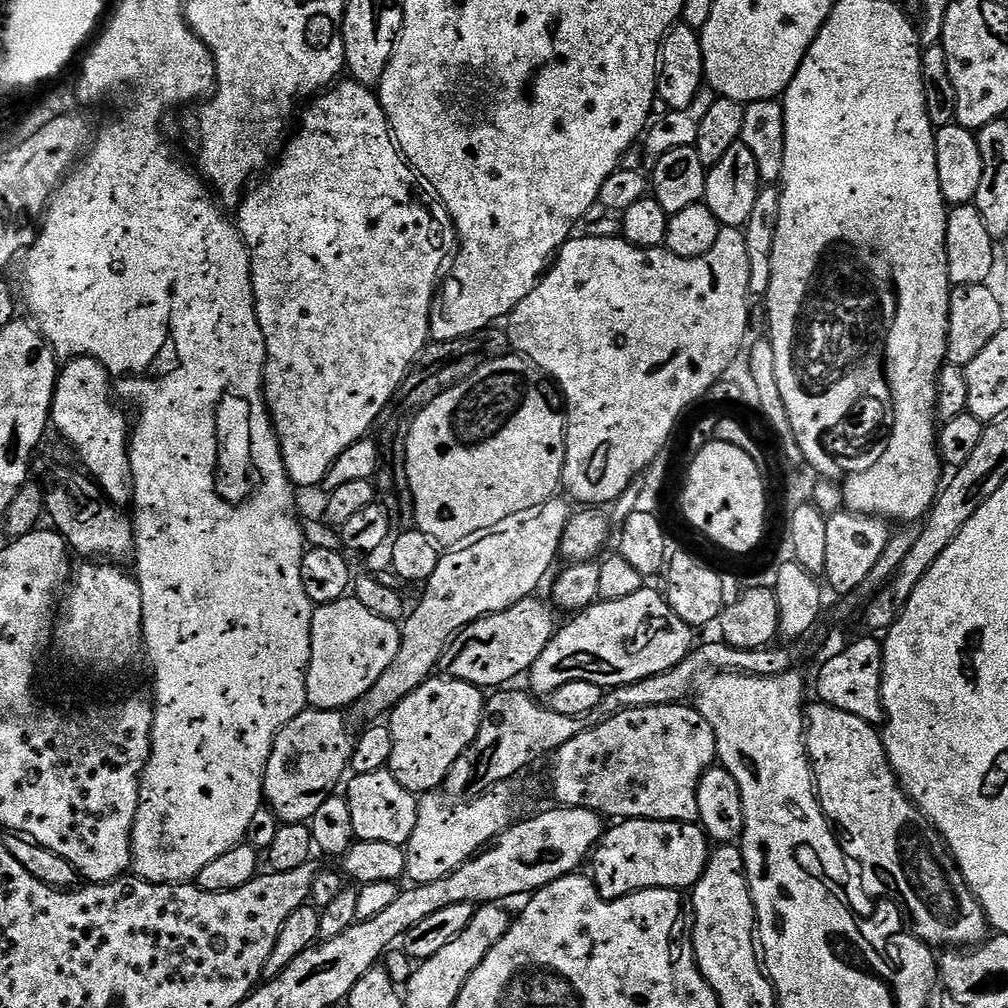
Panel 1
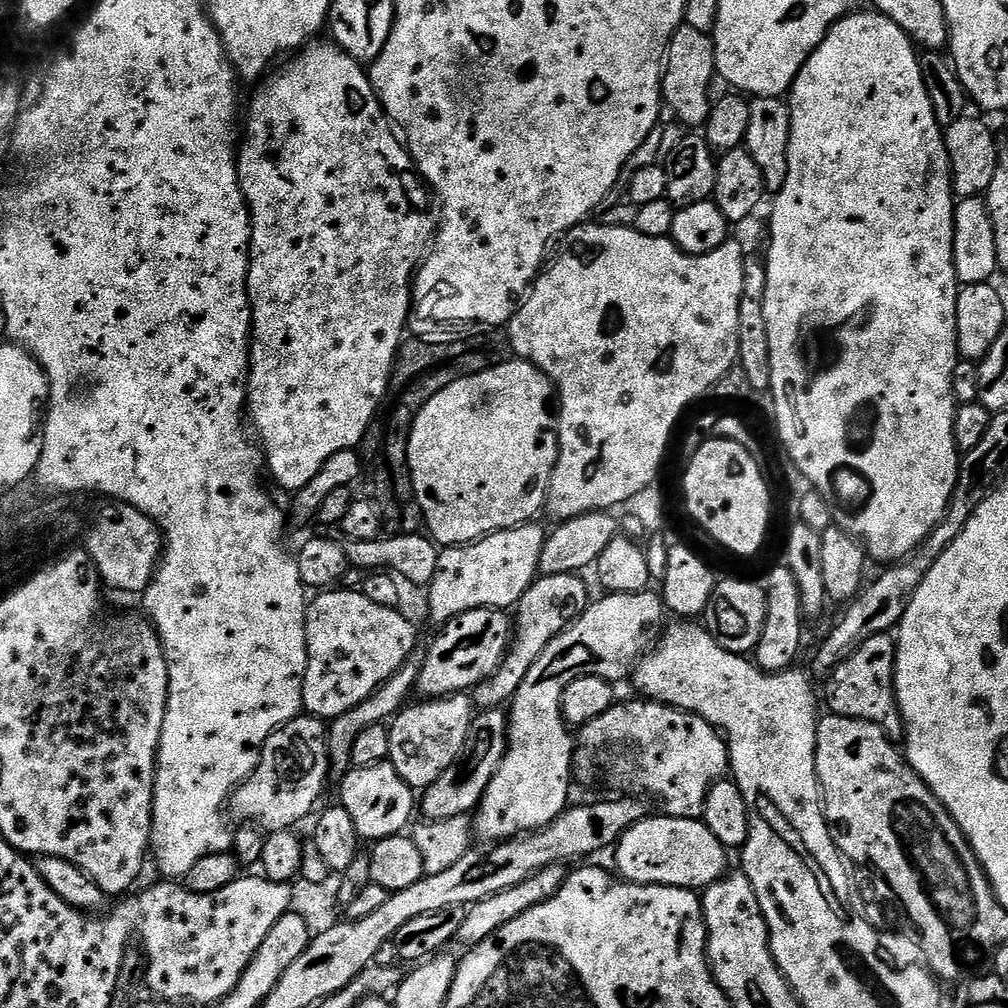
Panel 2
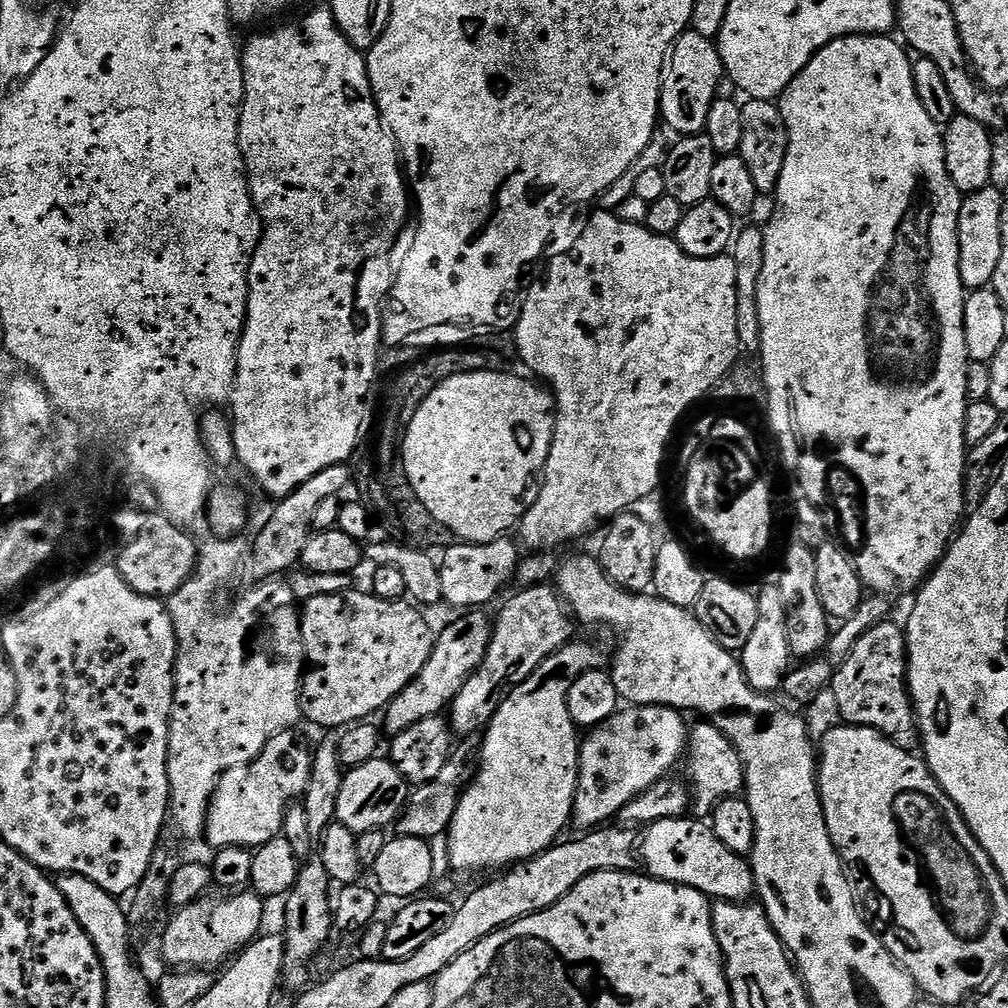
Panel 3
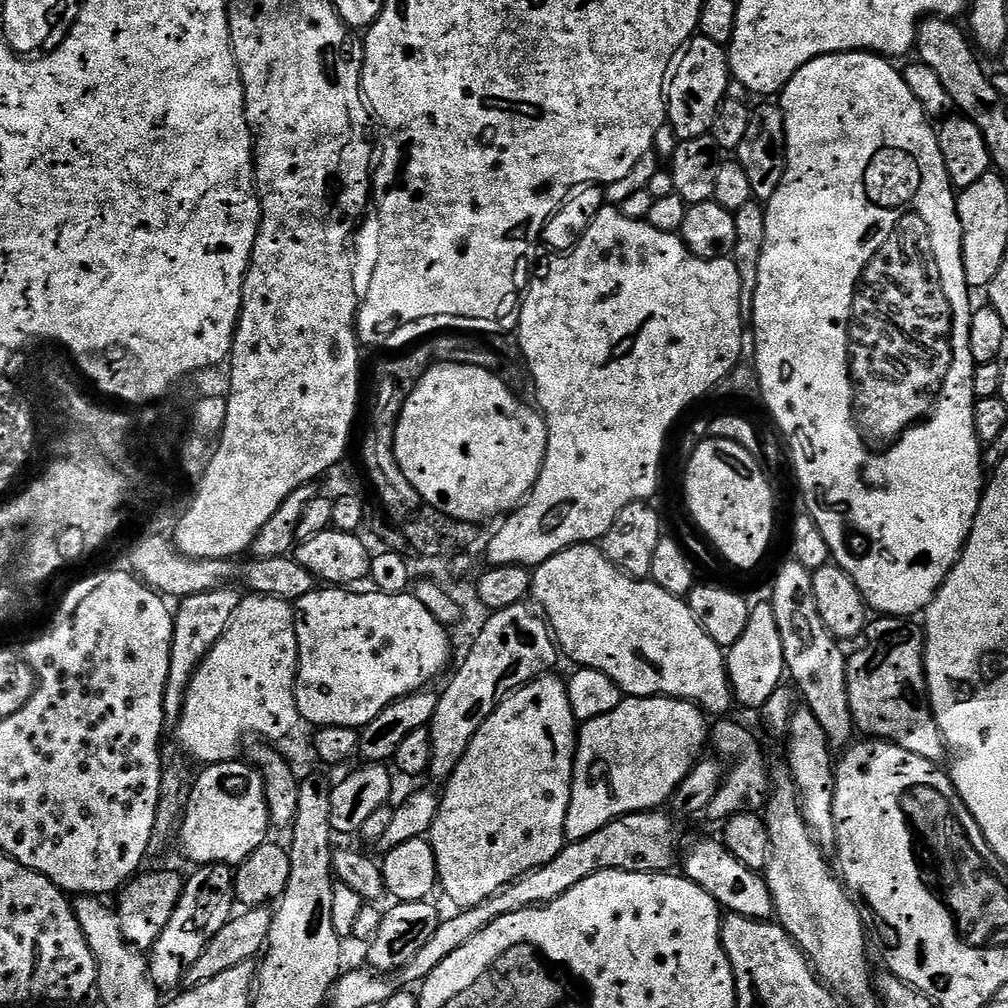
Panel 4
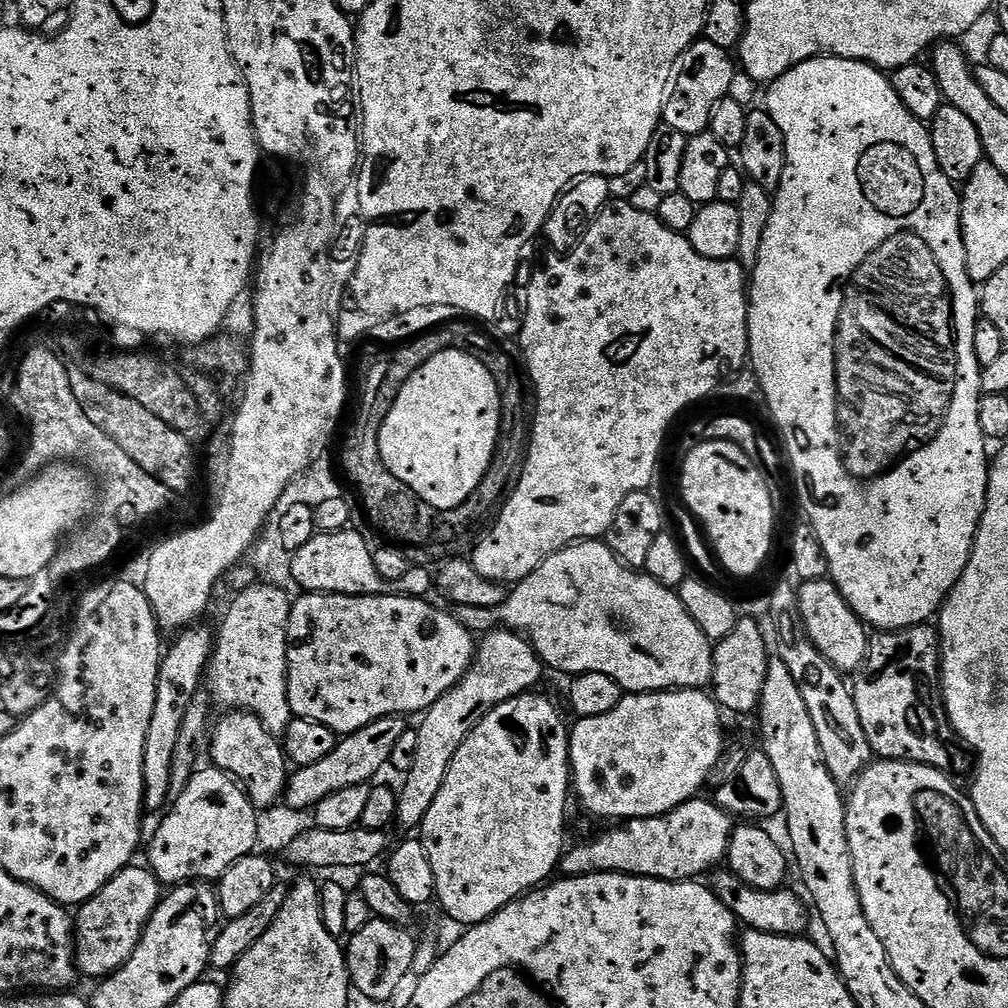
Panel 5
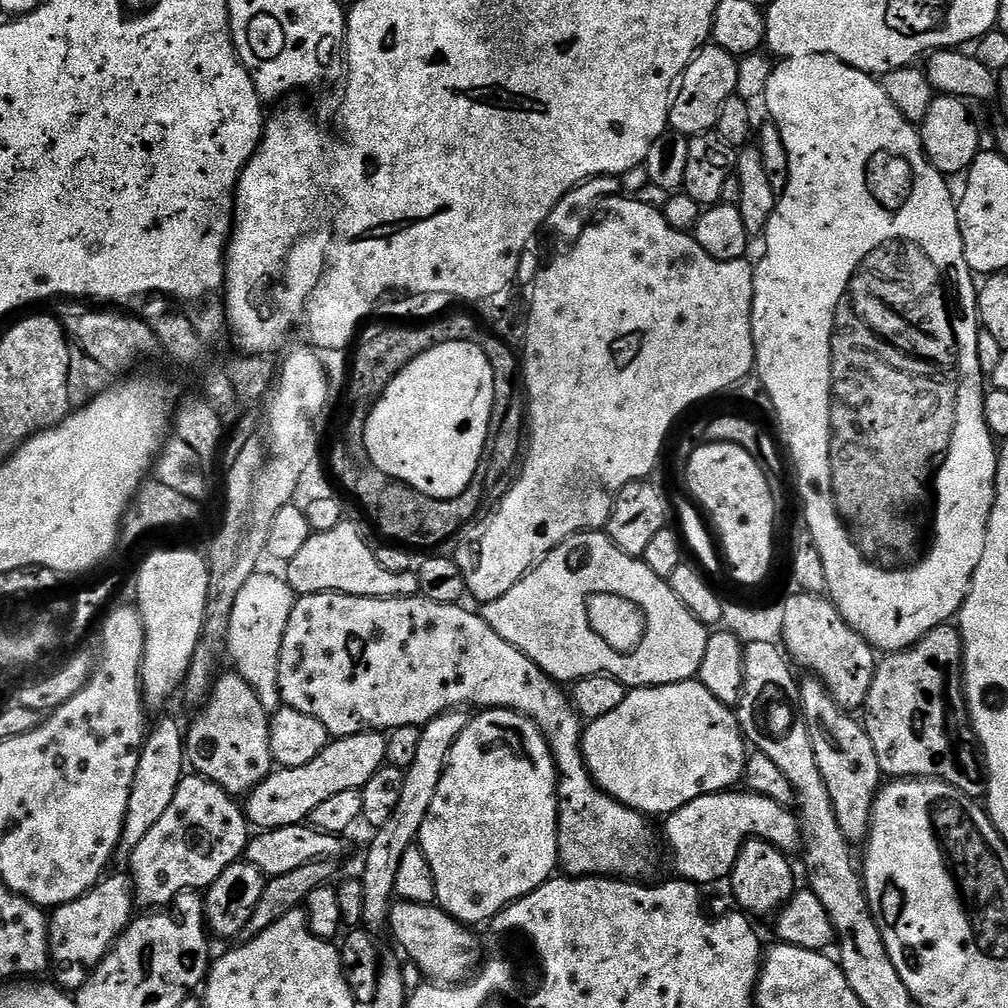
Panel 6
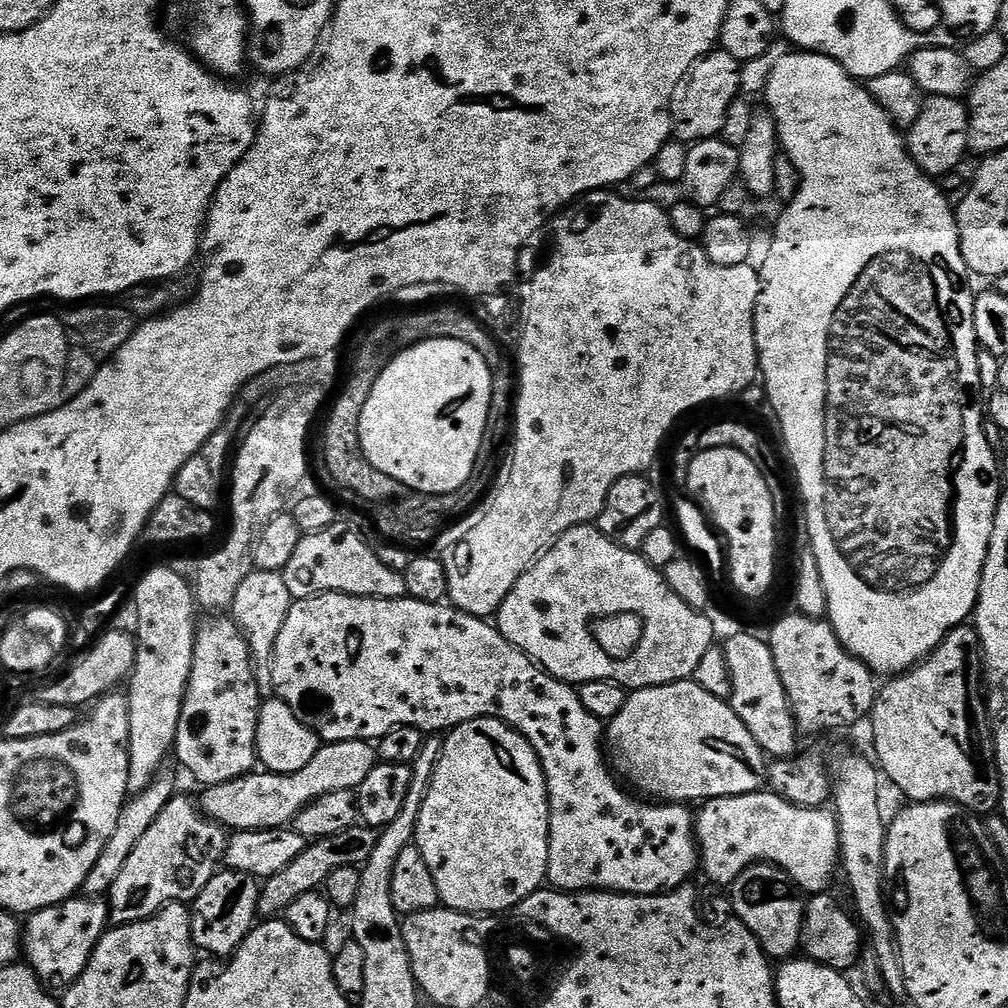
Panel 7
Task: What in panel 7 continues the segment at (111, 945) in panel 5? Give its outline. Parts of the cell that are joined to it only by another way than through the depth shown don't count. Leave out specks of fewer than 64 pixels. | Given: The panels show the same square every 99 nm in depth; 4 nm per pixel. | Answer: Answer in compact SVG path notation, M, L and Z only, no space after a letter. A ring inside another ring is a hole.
M73 898L31 913L22 924L22 956L49 990L66 990L86 970L92 952L110 927L108 905L100 898Z

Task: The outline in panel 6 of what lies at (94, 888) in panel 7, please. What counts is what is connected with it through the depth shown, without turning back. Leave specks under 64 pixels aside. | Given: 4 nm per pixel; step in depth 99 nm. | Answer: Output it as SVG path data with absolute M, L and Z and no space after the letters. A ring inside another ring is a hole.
M160 720L147 729L144 745L140 748L138 770L130 786L130 802L126 806L124 829L120 835L119 855L131 857L132 851L146 838L146 833L158 823L158 818L166 814L180 781L186 775L186 736L172 720Z

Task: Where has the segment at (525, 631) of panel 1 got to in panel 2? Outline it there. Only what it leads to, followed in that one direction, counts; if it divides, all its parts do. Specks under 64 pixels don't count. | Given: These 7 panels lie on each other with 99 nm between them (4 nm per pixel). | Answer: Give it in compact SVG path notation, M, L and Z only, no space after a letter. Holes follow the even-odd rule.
M475 608L463 612L443 625L440 637L422 656L415 691L424 698L455 696L475 689L498 670L508 653L514 635L514 624L507 611L498 608Z

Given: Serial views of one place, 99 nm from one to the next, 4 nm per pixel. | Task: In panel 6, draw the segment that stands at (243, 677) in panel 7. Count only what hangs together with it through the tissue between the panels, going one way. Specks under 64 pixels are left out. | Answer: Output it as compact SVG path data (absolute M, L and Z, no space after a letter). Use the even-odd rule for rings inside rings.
M228 670L212 685L208 699L197 712L200 713L197 714L196 721L186 728L186 760L191 771L197 776L205 776L233 798L240 798L254 791L274 770L268 729L269 709L258 702L258 696L246 681L237 676L235 671Z

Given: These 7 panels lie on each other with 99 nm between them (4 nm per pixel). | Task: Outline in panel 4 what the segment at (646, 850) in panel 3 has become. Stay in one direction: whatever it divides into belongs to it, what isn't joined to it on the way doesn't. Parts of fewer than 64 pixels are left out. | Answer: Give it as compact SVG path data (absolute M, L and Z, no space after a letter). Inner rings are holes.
M719 839L704 840L688 852L684 860L683 875L693 880L714 902L720 905L725 913L734 916L745 916L751 920L771 921L774 916L772 891L768 888L767 879L759 872L751 872Z

